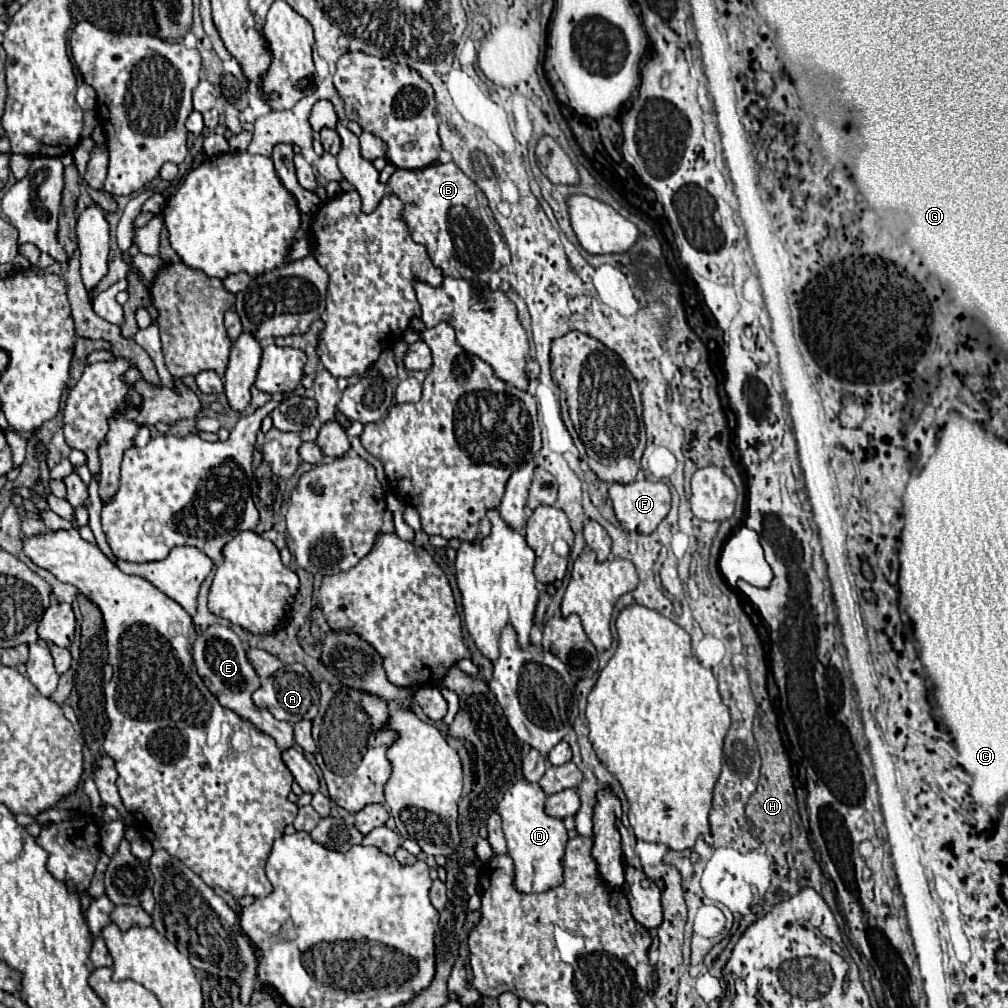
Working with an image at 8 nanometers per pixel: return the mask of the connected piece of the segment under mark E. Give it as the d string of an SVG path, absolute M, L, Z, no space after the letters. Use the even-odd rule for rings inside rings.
M211 624L207 630L197 630L195 642L191 646L191 656L193 656L197 674L201 676L203 684L211 690L211 694L219 700L219 704L223 708L233 710L243 720L249 720L257 730L269 734L277 742L279 750L287 750L295 744L293 742L293 726L289 722L279 722L271 712L267 712L263 708L255 708L251 694L261 686L261 680L259 680L259 674L255 672L253 664L249 662L249 656L247 656L247 650L245 650L241 638L229 626Z

